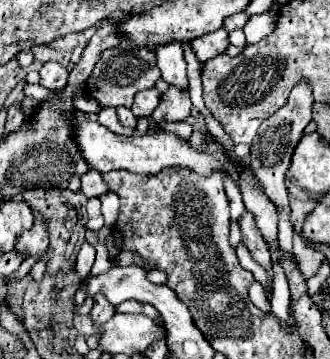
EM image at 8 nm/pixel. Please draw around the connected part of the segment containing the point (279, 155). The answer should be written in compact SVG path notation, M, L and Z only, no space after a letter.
M300 80L300 84L296 84L296 88L292 88L292 92L290 92L290 98L288 98L288 104L284 106L284 108L280 108L274 116L270 116L268 120L264 120L262 122L262 126L258 128L258 132L256 132L256 140L252 142L252 152L250 152L250 164L252 164L252 170L254 170L254 174L256 174L256 178L260 180L260 184L262 184L262 188L264 188L264 192L266 192L266 196L278 206L278 218L280 218L280 234L278 234L278 238L280 238L280 248L288 254L288 256L292 256L294 260L296 260L296 256L294 256L294 252L292 252L292 236L294 236L294 228L292 228L292 224L290 224L290 204L288 204L288 190L286 190L286 172L288 172L288 168L290 168L290 160L292 160L292 154L294 154L294 148L296 148L296 144L300 142L300 138L302 138L302 134L304 134L304 128L306 128L306 124L312 120L312 102L314 102L314 98L312 98L312 88L308 88L308 82L306 80Z

